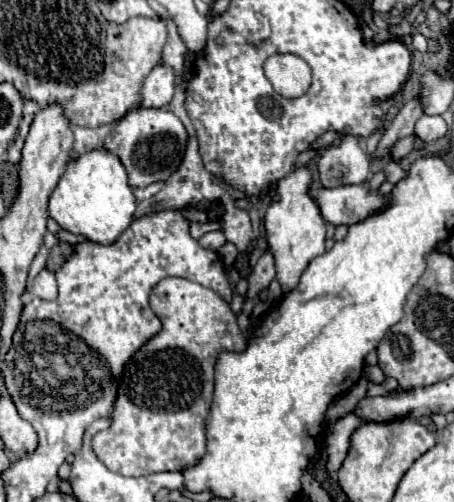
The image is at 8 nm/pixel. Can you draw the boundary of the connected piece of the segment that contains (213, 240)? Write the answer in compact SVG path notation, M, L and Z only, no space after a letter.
M220 230L206 232L206 234L202 234L202 238L200 238L200 246L208 248L208 250L214 250L214 252L216 252L220 246L224 246L224 242L226 242L226 236L224 236Z

